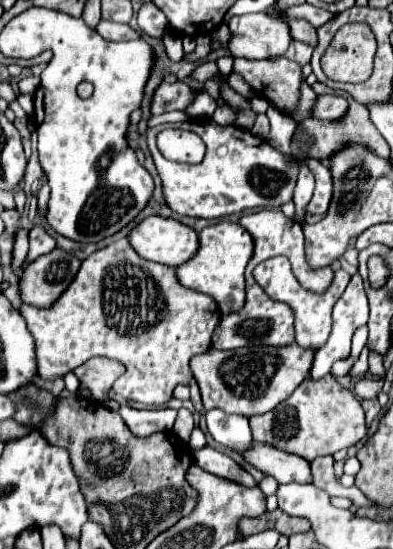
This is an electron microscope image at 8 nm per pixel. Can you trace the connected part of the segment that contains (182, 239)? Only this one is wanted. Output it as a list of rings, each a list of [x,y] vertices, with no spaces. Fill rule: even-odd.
[[[149,216],[129,232],[129,244],[151,262],[179,266],[197,248],[197,232],[173,218]]]

